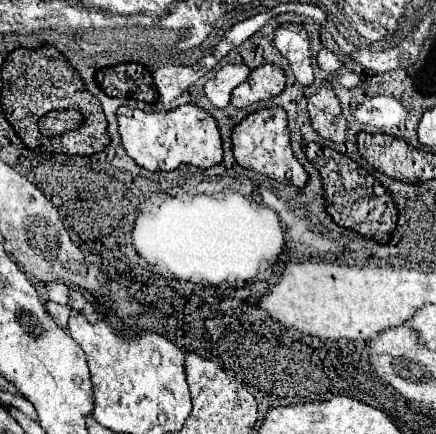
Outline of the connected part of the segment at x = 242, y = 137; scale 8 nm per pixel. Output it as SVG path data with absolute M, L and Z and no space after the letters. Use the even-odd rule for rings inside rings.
M281 106L263 108L263 110L257 110L257 112L245 116L241 120L241 124L235 126L235 130L231 134L231 142L233 142L235 160L241 166L251 168L255 172L261 172L261 174L265 174L265 176L269 176L277 182L283 182L283 184L293 184L293 186L299 186L299 188L303 188L307 184L309 174L297 162L297 158L291 150L287 112Z

